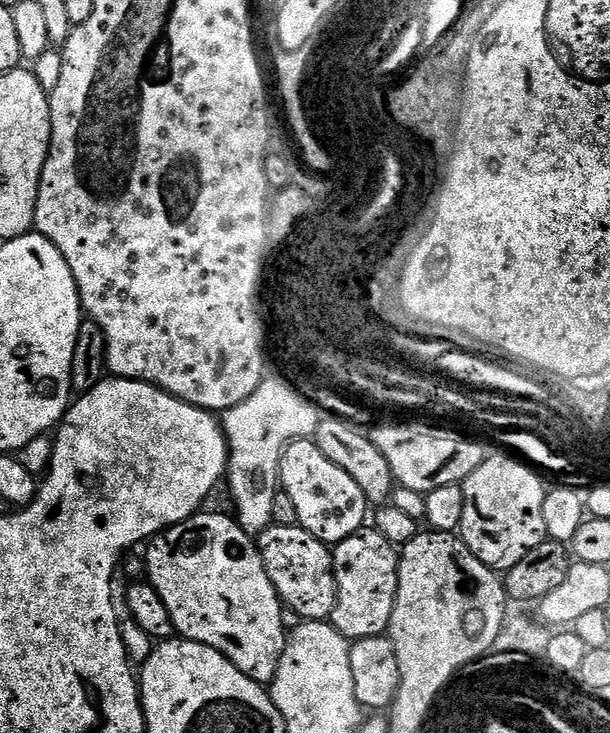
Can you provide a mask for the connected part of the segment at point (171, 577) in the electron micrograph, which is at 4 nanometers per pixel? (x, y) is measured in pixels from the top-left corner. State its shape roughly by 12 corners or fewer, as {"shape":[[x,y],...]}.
{"shape":[[201,510],[147,545],[177,637],[271,685],[286,609],[257,541]]}

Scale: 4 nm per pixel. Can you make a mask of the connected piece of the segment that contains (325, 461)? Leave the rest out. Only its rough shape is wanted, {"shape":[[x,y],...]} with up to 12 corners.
{"shape":[[315,439],[280,459],[298,524],[335,546],[365,527],[362,486]]}

